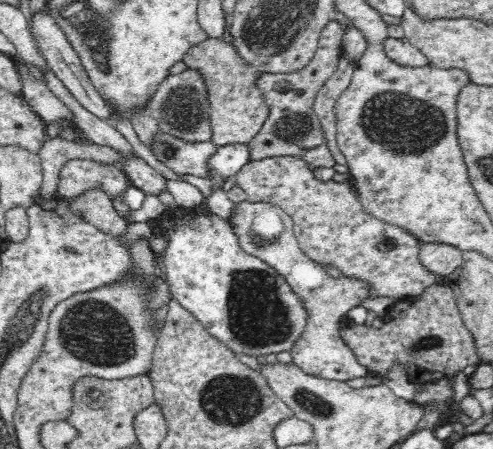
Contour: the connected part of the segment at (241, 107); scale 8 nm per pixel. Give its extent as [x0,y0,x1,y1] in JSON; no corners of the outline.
[182,37,269,146]

